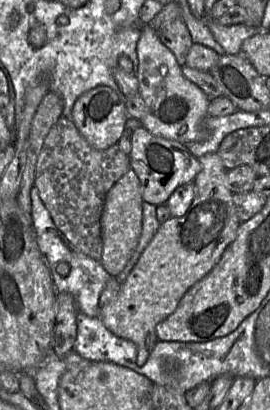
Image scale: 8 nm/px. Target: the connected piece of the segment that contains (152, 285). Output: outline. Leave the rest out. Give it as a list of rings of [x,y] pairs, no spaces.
[[[218,153],[199,157],[201,170],[195,177],[195,196],[187,212],[162,223],[141,254],[127,279],[121,284],[117,297],[108,305],[99,307],[99,318],[114,335],[132,341],[137,347],[137,364],[142,366],[159,339],[156,326],[177,308],[184,294],[205,277],[219,262],[227,247],[235,240],[241,224],[233,201],[234,194],[227,186],[228,170]]]

